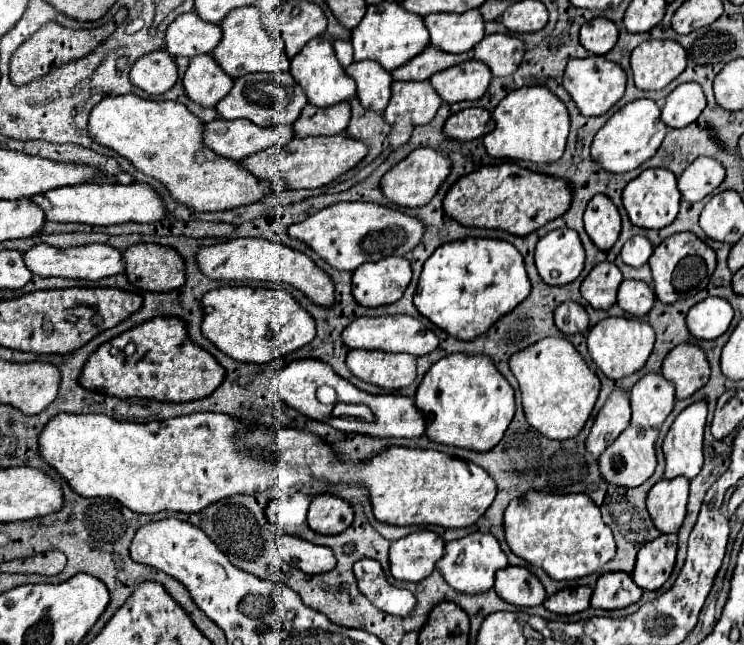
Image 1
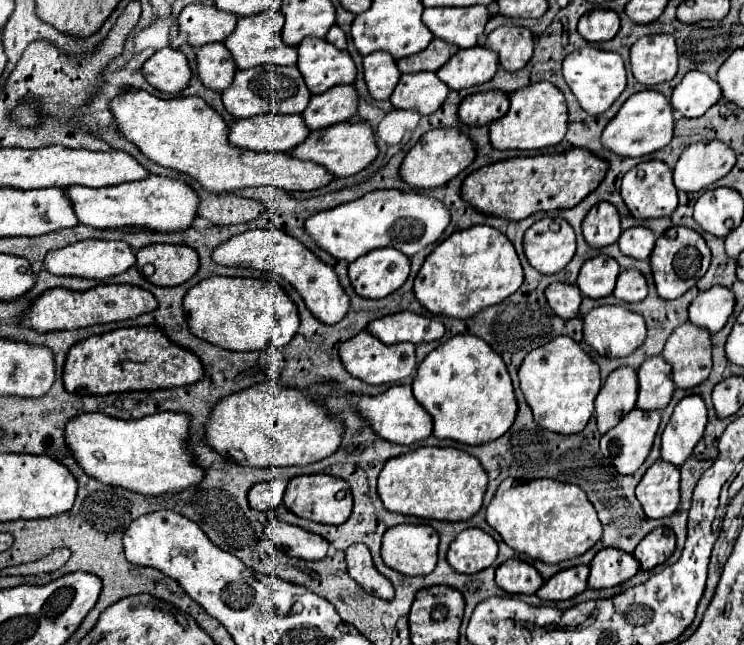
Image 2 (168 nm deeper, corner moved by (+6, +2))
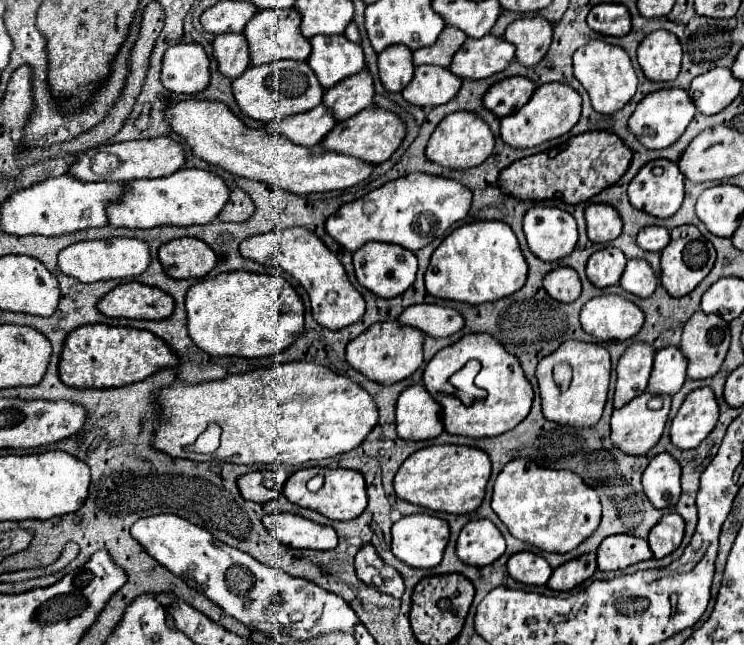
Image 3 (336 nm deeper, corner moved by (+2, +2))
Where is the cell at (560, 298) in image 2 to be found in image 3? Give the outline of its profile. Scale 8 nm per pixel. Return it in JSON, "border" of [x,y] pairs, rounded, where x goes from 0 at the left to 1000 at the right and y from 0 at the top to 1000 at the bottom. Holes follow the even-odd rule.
{"border":[[[747,416],[731,431],[731,450],[750,468],[769,468],[780,459],[780,434],[769,416]]]}

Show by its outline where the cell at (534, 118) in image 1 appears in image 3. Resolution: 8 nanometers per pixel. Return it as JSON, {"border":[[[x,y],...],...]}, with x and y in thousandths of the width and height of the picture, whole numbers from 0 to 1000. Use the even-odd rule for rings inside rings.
{"border":[[[753,127],[728,130],[720,136],[715,152],[696,174],[677,180],[672,186],[672,214],[688,229],[726,226],[737,217],[745,217],[745,214],[766,205],[766,198],[780,183],[780,164],[782,164],[780,146],[769,133],[761,133]]]}

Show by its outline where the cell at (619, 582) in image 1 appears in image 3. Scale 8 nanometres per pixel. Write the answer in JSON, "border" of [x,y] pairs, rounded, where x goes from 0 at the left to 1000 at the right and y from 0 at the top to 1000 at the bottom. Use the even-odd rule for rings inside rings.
{"border":[[[828,828],[809,837],[801,862],[804,862],[804,884],[823,887],[823,884],[839,884],[858,871],[874,868],[876,856],[868,837]]]}

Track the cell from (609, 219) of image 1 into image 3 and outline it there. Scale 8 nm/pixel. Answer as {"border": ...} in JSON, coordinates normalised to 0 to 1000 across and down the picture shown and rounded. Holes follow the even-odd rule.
{"border":[[[796,316],[785,326],[790,347],[790,369],[804,378],[823,375],[836,363],[836,338],[828,322],[817,316]]]}

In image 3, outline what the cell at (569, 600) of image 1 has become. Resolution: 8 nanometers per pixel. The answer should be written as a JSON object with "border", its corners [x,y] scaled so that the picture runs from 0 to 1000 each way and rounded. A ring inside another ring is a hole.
{"border":[[[785,859],[780,865],[772,865],[772,868],[750,878],[742,887],[734,909],[747,918],[763,918],[763,915],[785,905],[798,887],[801,887],[801,859]]]}

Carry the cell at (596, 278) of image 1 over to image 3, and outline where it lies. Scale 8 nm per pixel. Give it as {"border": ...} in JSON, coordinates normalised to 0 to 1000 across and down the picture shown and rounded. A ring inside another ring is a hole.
{"border":[[[812,384],[798,391],[788,409],[788,428],[801,447],[825,443],[841,416],[841,400],[831,384]]]}

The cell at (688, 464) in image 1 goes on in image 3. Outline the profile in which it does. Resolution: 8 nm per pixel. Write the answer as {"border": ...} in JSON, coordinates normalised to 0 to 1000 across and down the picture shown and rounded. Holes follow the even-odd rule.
{"border":[[[938,602],[922,614],[903,651],[901,682],[911,698],[935,695],[962,660],[965,626],[954,602]]]}

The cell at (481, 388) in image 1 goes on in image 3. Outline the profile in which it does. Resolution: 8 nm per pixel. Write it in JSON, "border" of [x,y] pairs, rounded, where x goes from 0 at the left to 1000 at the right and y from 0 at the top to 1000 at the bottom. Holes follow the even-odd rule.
{"border":[[[626,518],[613,533],[594,540],[583,555],[575,561],[567,595],[578,608],[578,614],[594,629],[594,654],[597,667],[610,676],[626,676],[626,679],[653,679],[653,676],[669,676],[675,670],[683,670],[694,664],[712,639],[715,629],[715,598],[704,583],[704,574],[699,571],[699,561],[677,543],[672,530],[667,530],[659,518]],[[629,558],[648,561],[648,574],[642,577],[642,602],[651,602],[656,614],[651,620],[640,620],[632,629],[626,629],[616,611],[613,602],[602,592],[608,577],[618,574]]]}

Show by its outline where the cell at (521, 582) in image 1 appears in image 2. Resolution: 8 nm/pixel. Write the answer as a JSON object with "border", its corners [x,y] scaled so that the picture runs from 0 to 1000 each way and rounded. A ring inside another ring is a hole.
{"border":[[[691,862],[680,868],[675,878],[669,878],[667,905],[688,921],[720,921],[731,899],[715,874]]]}

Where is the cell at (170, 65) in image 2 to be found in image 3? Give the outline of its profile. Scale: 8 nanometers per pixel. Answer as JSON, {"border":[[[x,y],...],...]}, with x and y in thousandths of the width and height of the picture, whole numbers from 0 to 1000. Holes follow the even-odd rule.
{"border":[[[263,65],[228,71],[218,93],[215,127],[223,140],[239,146],[263,146],[282,127],[282,93],[274,74]]]}

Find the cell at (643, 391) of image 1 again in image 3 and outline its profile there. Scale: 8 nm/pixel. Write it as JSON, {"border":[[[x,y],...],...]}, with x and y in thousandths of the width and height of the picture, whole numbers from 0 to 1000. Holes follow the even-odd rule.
{"border":[[[909,536],[882,546],[871,608],[879,614],[906,614],[922,589],[922,555]]]}

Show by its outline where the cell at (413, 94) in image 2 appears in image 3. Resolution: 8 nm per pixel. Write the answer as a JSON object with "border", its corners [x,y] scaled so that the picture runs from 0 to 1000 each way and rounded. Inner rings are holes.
{"border":[[[562,102],[556,121],[540,140],[540,149],[556,164],[594,164],[616,146],[618,130],[621,124],[616,118],[608,118],[602,105]]]}

